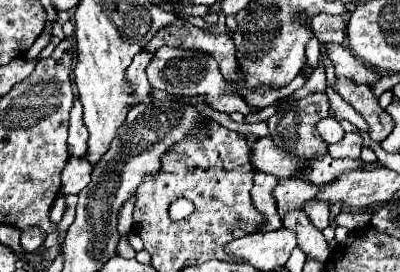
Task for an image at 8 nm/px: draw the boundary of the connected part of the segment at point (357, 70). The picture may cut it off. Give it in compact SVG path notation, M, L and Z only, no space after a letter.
M328 44L324 52L330 58L336 74L346 76L354 82L366 82L370 86L374 86L378 82L380 76L374 74L368 66L364 66L356 56L352 56L350 48L346 48L342 44Z

